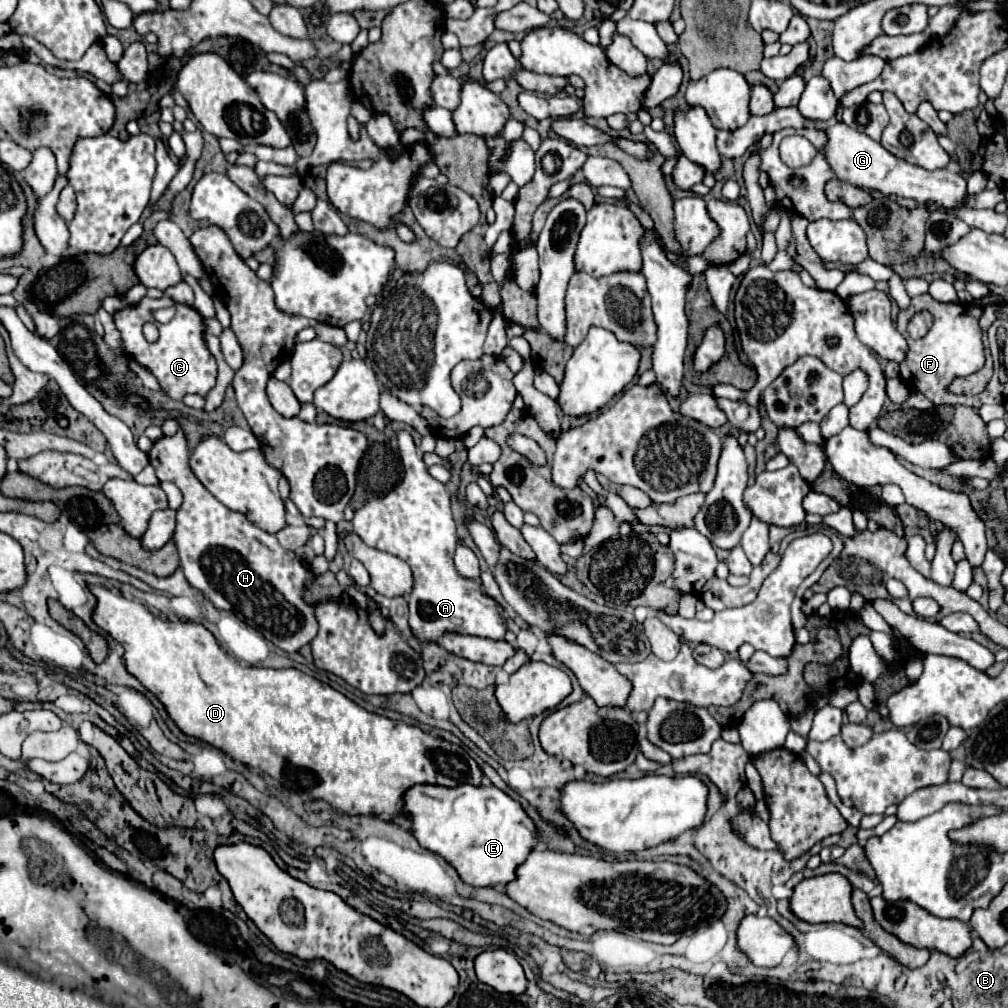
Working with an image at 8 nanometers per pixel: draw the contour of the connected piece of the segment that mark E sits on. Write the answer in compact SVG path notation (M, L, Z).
M413 785L403 793L403 809L405 817L411 821L411 833L419 841L421 847L437 853L449 865L455 867L461 881L475 887L489 885L505 885L515 879L515 867L521 865L527 853L537 845L537 833L533 821L525 815L521 805L505 795L501 789L493 785L457 785L457 787L441 787L441 785Z

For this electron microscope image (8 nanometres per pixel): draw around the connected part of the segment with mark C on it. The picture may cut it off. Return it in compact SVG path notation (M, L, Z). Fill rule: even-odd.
M145 297L139 305L135 307L125 307L121 311L117 311L113 315L115 325L121 333L123 339L123 349L127 353L127 357L135 359L137 363L141 363L143 367L147 367L161 383L161 389L171 397L171 399L183 399L185 393L197 393L197 395L205 395L217 379L217 363L213 359L213 355L209 353L205 339L203 339L203 317L189 305L175 305L175 317L167 323L161 325L155 321L153 313L161 307L169 307L171 299L149 299ZM153 321L159 329L159 339L155 343L145 341L143 337L143 323Z

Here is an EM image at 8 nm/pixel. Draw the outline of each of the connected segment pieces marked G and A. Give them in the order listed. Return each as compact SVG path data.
M843 121L829 127L825 133L829 133L829 141L825 145L825 159L829 161L829 167L833 169L839 181L857 185L861 189L877 189L885 195L909 197L919 203L937 203L939 207L945 207L945 209L953 209L961 205L967 197L967 181L957 171L951 171L947 167L927 171L923 167L897 159L887 149L883 149L881 143L873 141L865 133L851 129Z
M407 431L397 433L403 461L403 481L383 497L369 499L353 517L353 531L369 545L401 557L413 571L413 589L409 593L409 627L415 639L437 643L445 633L477 635L503 639L503 609L485 593L475 579L459 577L453 565L457 547L455 521L451 515L451 499L443 483L435 481L417 457L417 447Z

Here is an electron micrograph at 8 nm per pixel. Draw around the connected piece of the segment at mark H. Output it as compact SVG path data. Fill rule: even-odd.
M183 429L173 437L157 439L149 451L149 463L155 467L157 477L175 483L183 493L171 539L177 545L187 581L203 591L217 609L231 611L247 625L253 625L253 629L259 629L279 649L287 653L299 651L317 635L315 605L307 605L303 599L305 585L313 579L313 573L293 553L285 551L275 535L259 529L243 513L231 511L217 501L189 469L189 455Z

